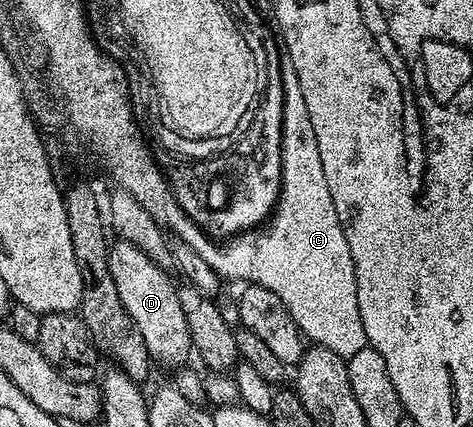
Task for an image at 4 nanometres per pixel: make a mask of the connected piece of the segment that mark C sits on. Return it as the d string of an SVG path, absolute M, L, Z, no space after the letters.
M275 39L271 41L274 50L279 54L279 62L281 63L281 83L283 84L283 178L281 179L281 187L279 188L279 201L269 220L262 227L256 228L254 231L244 231L228 240L226 243L220 243L218 240L212 239L191 220L190 217L179 208L177 199L171 193L171 186L165 180L165 173L162 168L155 166L155 161L151 157L147 157L147 137L144 130L140 128L137 135L125 133L123 139L119 141L119 145L123 145L123 153L131 153L131 173L129 175L117 175L114 180L117 182L118 188L128 189L135 196L137 203L141 203L141 207L145 207L145 211L149 211L156 217L162 215L175 215L175 223L173 225L174 234L180 236L183 240L189 242L197 251L197 255L201 255L201 259L205 259L205 263L209 263L209 267L213 267L213 271L217 271L217 275L224 281L239 281L243 285L260 285L268 291L273 291L273 295L277 295L277 299L281 299L281 303L285 303L285 307L289 311L289 315L293 315L293 323L297 323L297 327L303 333L304 338L311 345L320 345L321 347L329 347L329 351L333 351L333 355L341 355L349 358L357 355L357 351L368 348L367 336L365 335L365 327L361 323L361 311L357 307L357 275L353 267L353 255L349 255L349 243L345 243L345 231L341 227L341 219L337 219L337 207L333 207L333 195L329 195L329 179L325 179L325 167L321 167L321 151L317 151L317 134L313 132L313 122L309 119L309 111L305 107L305 95L301 95L301 83L297 83L297 71L293 71L293 58L284 51L282 40Z

